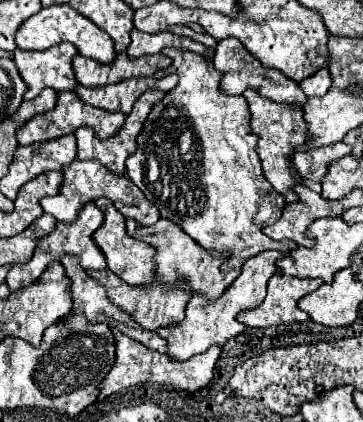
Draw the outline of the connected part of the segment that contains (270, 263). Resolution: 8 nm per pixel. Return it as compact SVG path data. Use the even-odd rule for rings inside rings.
M262 252L262 254L254 256L254 258L248 258L244 262L244 266L242 266L240 276L228 286L228 290L220 298L208 300L202 294L196 294L190 300L190 304L186 308L186 318L182 322L178 322L176 326L164 326L164 328L158 330L158 334L168 340L168 356L174 358L174 360L188 360L194 354L200 354L200 352L208 350L212 344L224 346L232 336L240 334L246 326L236 320L238 312L250 310L250 308L258 306L264 300L266 284L270 280L270 276L280 272L278 266L276 266L276 260L282 258L282 256L288 256L288 254Z

